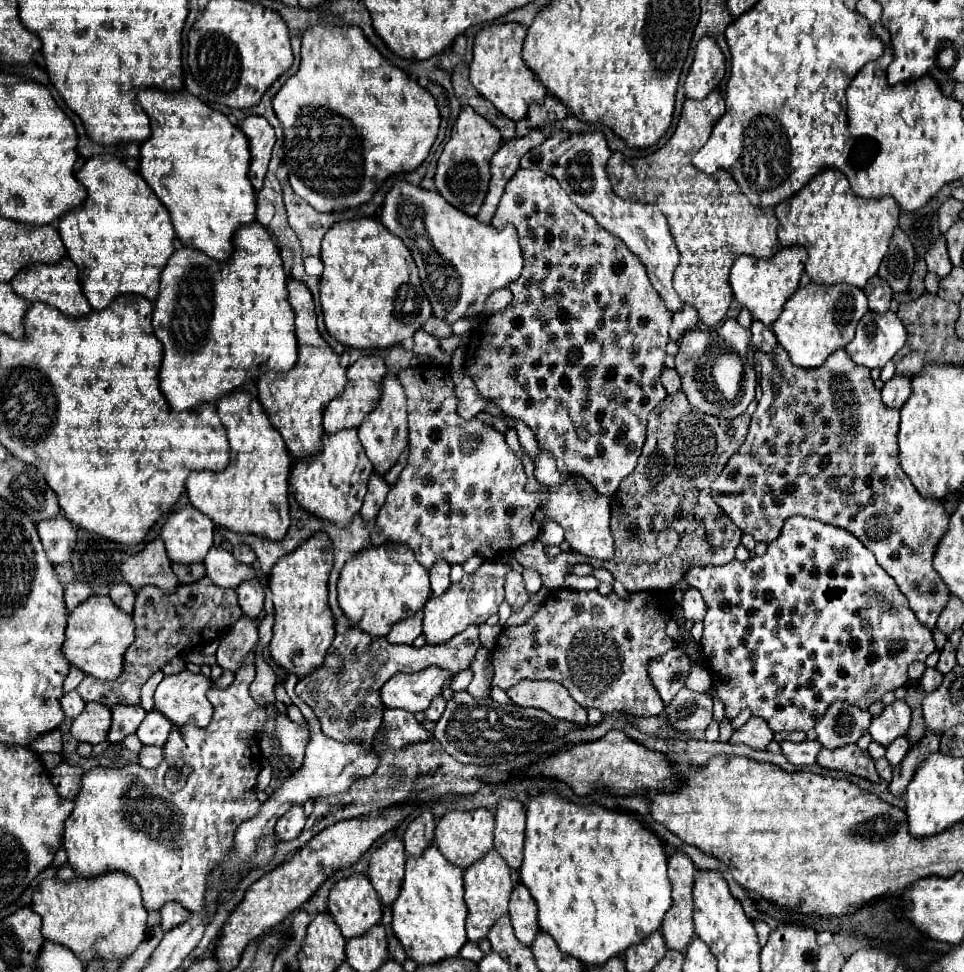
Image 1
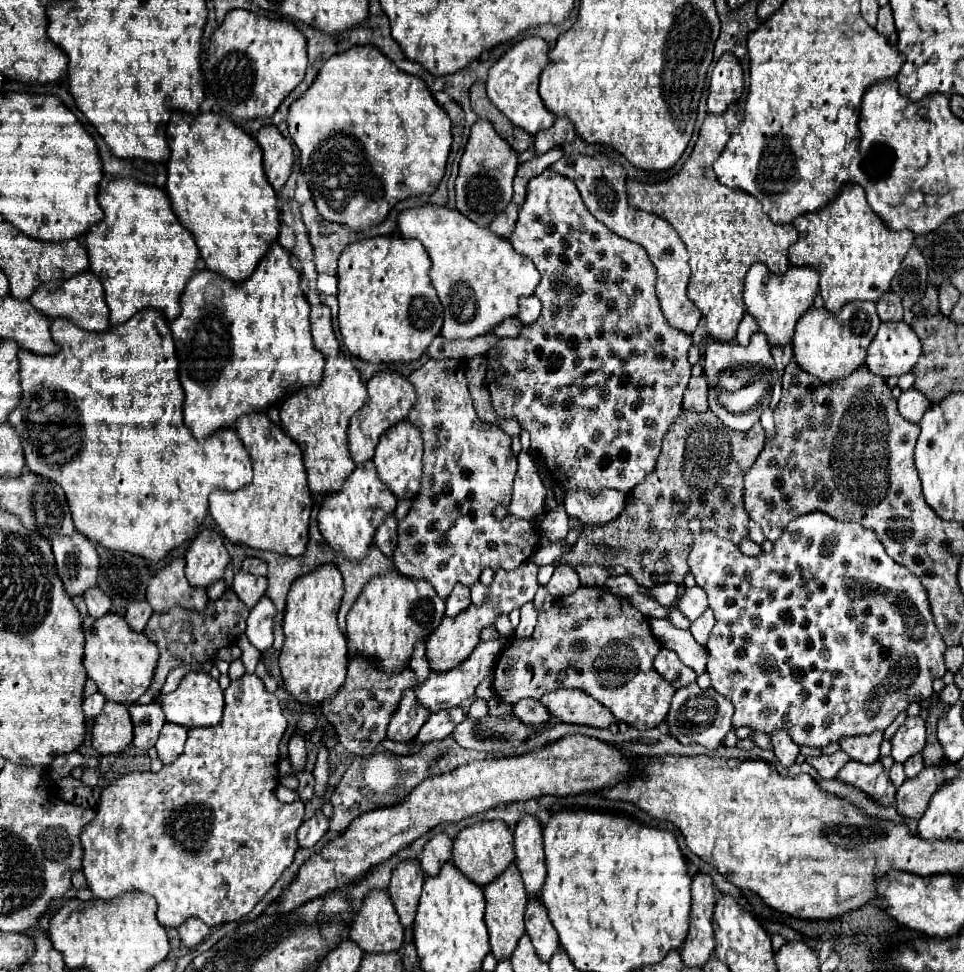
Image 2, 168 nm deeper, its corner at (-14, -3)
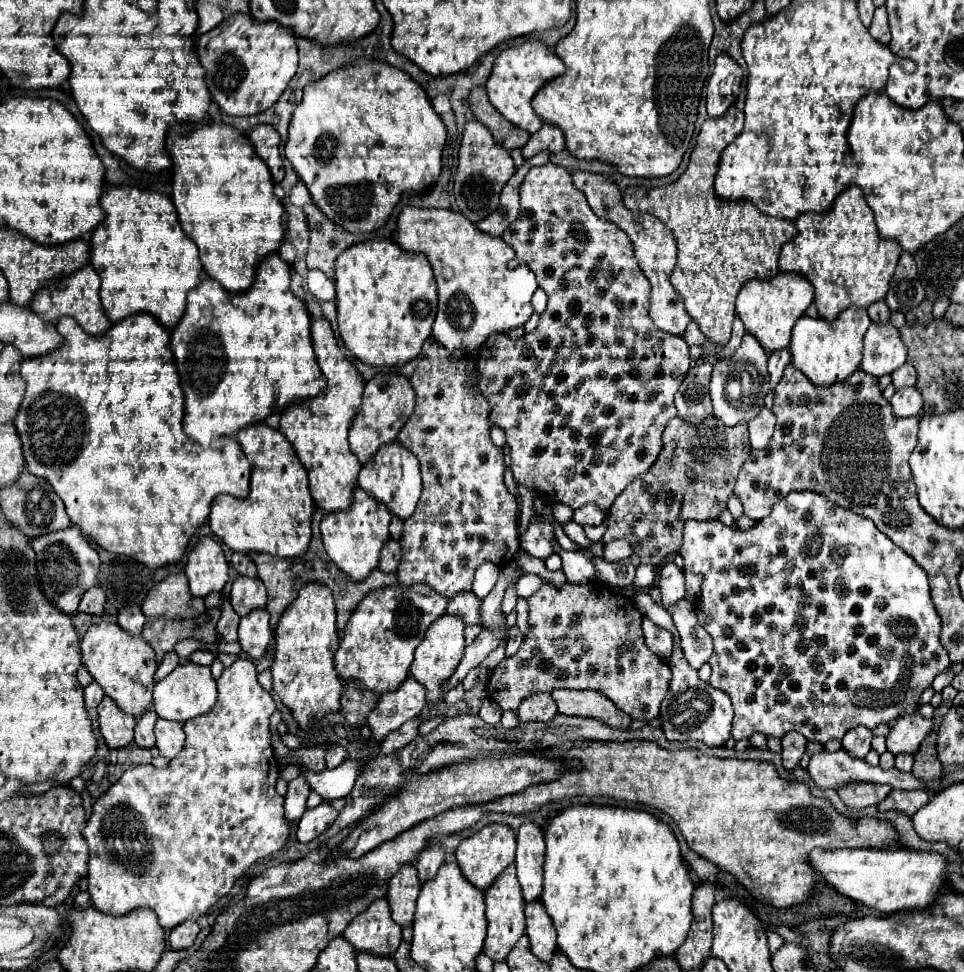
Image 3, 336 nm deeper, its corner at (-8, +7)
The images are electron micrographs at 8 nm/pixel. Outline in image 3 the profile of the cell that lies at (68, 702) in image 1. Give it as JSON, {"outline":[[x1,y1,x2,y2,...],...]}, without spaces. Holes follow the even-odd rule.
{"outline":[[92,682,84,688,84,702,86,702,86,708,96,708,104,698,104,692,100,688,100,684]]}

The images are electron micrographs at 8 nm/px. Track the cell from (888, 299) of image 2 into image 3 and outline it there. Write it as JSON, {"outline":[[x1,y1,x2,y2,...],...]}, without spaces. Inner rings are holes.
{"outline":[[880,300,880,302,874,302,872,306,868,306,868,316,870,316,872,322,882,322,882,324,886,324,886,322,890,320,890,310,888,310,886,302]]}

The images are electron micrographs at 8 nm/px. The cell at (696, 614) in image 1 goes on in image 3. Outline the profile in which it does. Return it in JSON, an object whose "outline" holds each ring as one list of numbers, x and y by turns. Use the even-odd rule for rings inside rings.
{"outline":[[666,562,660,568,658,574,658,584,660,594,662,594,662,604,664,606,672,606,678,600,684,598,686,588,684,588,684,572,674,564,674,562]]}

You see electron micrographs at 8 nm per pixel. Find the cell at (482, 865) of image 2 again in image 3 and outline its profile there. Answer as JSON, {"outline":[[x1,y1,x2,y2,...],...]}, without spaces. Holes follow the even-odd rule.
{"outline":[[490,824,490,826,482,828,480,832,476,832,474,836,460,842,460,846,456,850,456,862,468,882,472,882,480,890,486,890,488,886,492,886,496,876,514,862,514,854,516,854,514,832,504,824]]}

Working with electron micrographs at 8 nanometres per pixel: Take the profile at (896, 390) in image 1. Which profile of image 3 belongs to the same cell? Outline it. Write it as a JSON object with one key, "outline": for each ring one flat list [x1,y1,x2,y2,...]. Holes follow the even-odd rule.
{"outline":[[914,386,896,390,896,394,892,396,890,404,892,404,894,414,900,416,900,418,918,416,922,412,922,396,920,396,920,392]]}

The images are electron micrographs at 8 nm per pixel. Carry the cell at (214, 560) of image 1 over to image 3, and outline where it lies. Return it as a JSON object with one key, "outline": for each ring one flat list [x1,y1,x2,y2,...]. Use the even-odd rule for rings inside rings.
{"outline":[[238,576,232,584,230,602,232,608,238,612,238,616,246,616,248,612,256,608,266,608,266,588,262,580]]}

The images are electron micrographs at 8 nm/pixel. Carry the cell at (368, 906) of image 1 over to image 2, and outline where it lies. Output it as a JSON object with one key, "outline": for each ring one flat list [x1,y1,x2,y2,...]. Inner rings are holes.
{"outline":[[384,890,366,894,348,934,364,952,394,952,402,946,404,928]]}

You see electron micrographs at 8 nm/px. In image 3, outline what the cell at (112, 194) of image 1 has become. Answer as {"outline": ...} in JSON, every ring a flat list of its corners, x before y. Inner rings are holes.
{"outline":[[112,186,100,204,106,220,94,230,90,262,102,280,100,298,106,316,120,322,136,312,148,312,172,330,184,316,186,294,200,284,202,272,198,248,184,234,172,200,132,186]]}

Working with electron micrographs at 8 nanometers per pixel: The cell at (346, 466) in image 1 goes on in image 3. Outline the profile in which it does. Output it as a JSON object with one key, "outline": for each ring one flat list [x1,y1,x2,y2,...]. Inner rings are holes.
{"outline":[[360,488,354,490,354,504,350,506,348,512,334,512,334,514,324,516,324,520,320,524,324,548,330,556,330,560,352,582,366,580,368,574,378,568,380,548,384,548,384,544,390,540,390,532,388,532,390,520,392,520,390,512,382,504,378,504,376,500,366,496,366,492]]}

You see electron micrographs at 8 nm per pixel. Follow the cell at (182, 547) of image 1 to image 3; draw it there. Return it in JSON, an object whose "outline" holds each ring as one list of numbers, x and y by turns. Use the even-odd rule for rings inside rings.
{"outline":[[202,538,188,556,186,576,192,596,206,598,210,592,222,592,228,582,228,562,214,538]]}

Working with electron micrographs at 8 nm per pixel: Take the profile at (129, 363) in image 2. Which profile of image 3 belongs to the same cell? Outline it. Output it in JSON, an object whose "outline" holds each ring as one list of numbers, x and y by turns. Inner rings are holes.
{"outline":[[134,314,124,318,122,322,112,324,112,328,104,336,90,336,86,334,76,320,72,318,62,318,56,324,58,332,64,336,64,344,40,358,28,358,22,362,22,378,26,380,26,394,24,402,16,414,16,430,22,440,24,448,24,458,26,458,26,468,30,474,44,478,52,484,56,494,62,498,66,512,70,516,70,522,76,524,86,538,94,540,98,546,102,546,108,552,122,554,122,556,132,556,132,560,148,566,148,568,162,568,170,564,178,564,190,544,190,538,196,534,196,530,206,522,210,514,210,504,218,494,230,494,236,498,246,498,250,492,250,462,246,460,240,444,232,436,222,436,218,438,210,448,202,448,196,442,186,442,186,434,182,430,182,388,180,388,180,378,176,372,174,356,170,350,170,334,158,320,150,314]]}

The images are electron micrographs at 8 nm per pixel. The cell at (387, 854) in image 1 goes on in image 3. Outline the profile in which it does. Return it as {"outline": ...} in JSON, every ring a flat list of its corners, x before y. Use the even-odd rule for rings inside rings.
{"outline":[[402,866,388,884,386,900,390,904,392,920,400,924,402,928,412,926,414,922,414,908,416,908,418,892,420,892,420,880,414,866]]}

